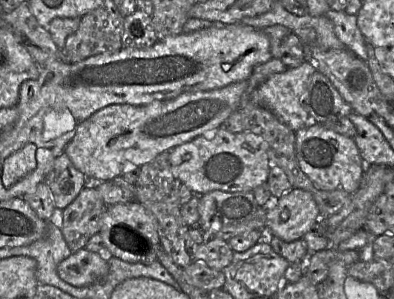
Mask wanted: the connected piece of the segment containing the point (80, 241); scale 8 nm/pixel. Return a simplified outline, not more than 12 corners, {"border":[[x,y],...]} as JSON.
{"border":[[84,187],[64,208],[62,234],[72,252],[100,232],[108,206]]}

